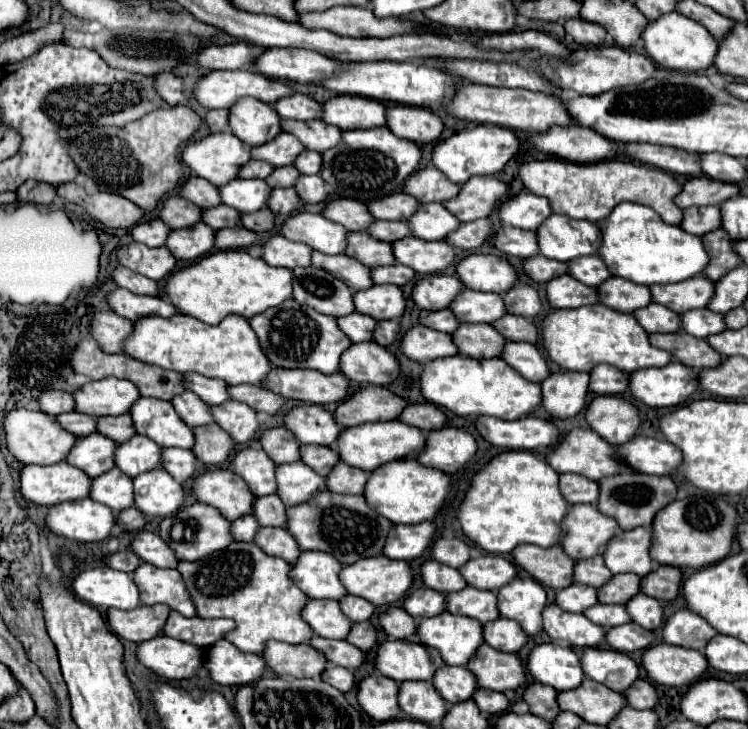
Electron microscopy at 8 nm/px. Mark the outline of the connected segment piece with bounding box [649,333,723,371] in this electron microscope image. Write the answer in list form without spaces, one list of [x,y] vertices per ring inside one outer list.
[[[667,333],[667,335],[651,335],[651,343],[659,349],[671,351],[673,357],[697,371],[719,367],[723,357],[707,343],[707,339],[697,339],[689,333]]]

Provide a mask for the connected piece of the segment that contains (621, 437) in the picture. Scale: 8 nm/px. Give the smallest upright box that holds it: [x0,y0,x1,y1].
[585,395,641,445]

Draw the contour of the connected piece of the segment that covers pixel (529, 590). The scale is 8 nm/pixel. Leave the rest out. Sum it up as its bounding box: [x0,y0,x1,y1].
[497,577,547,635]

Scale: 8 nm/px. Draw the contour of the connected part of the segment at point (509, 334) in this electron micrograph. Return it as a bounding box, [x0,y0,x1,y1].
[493,315,539,343]

